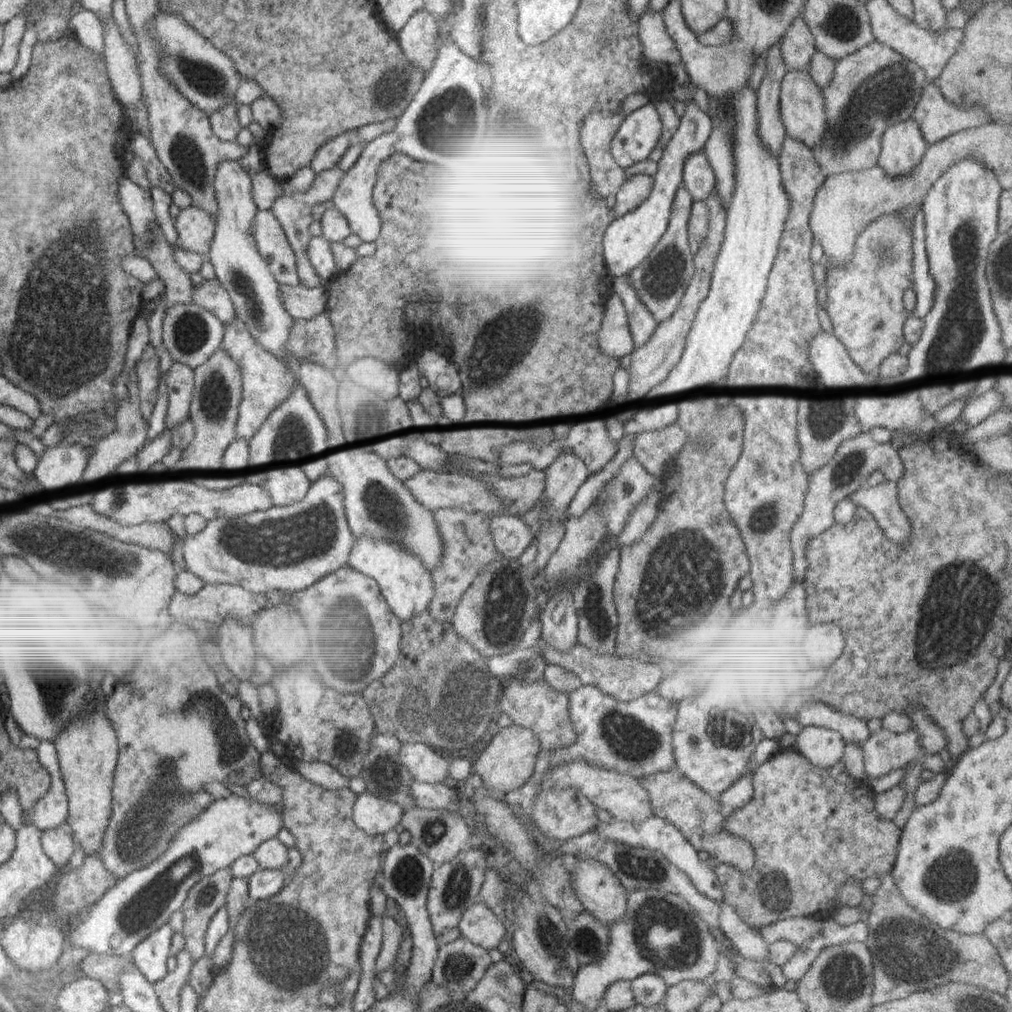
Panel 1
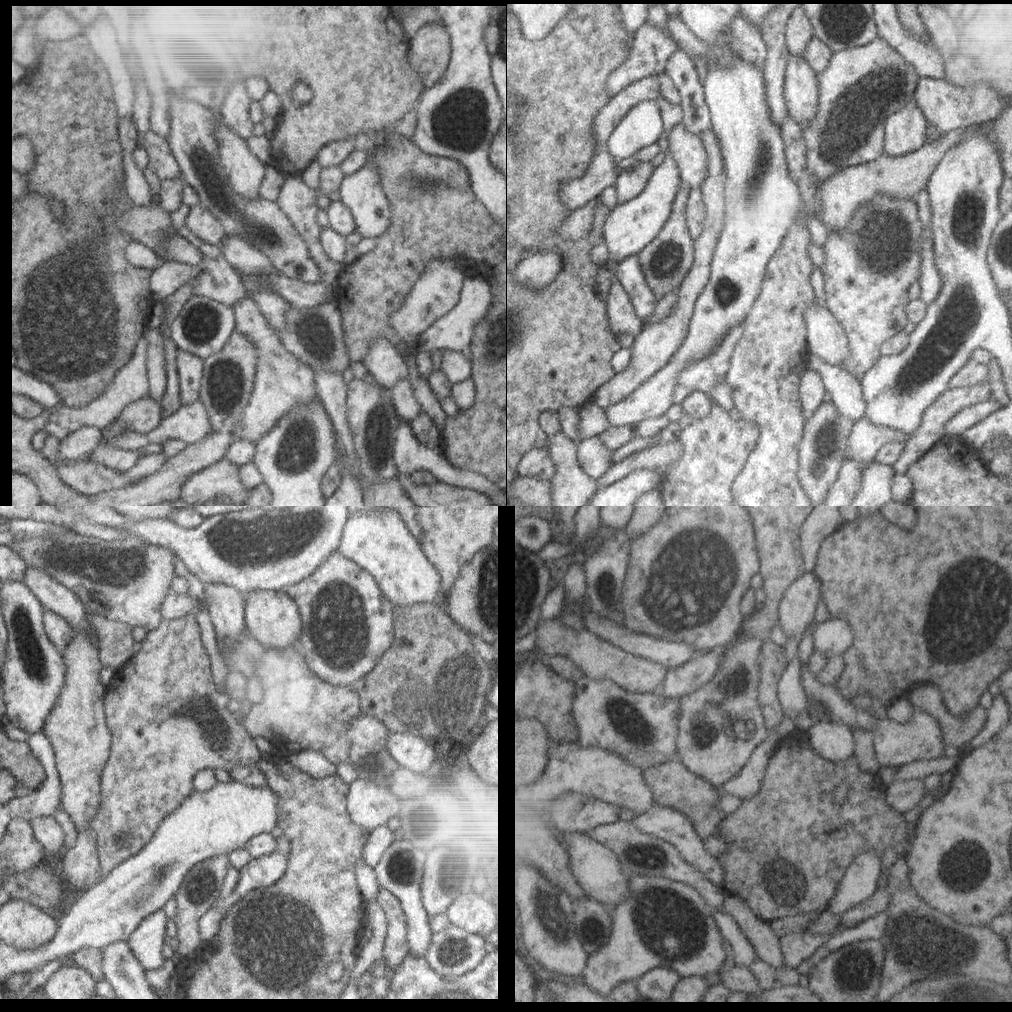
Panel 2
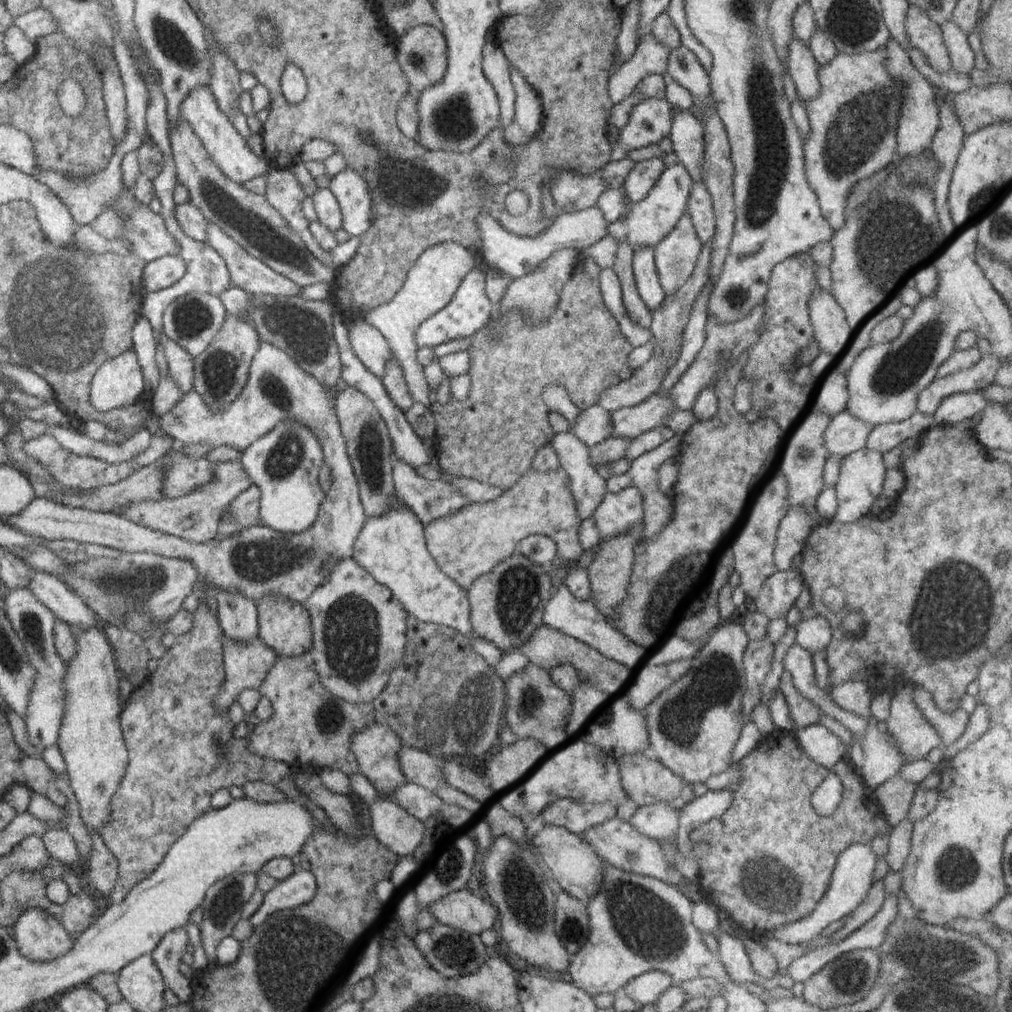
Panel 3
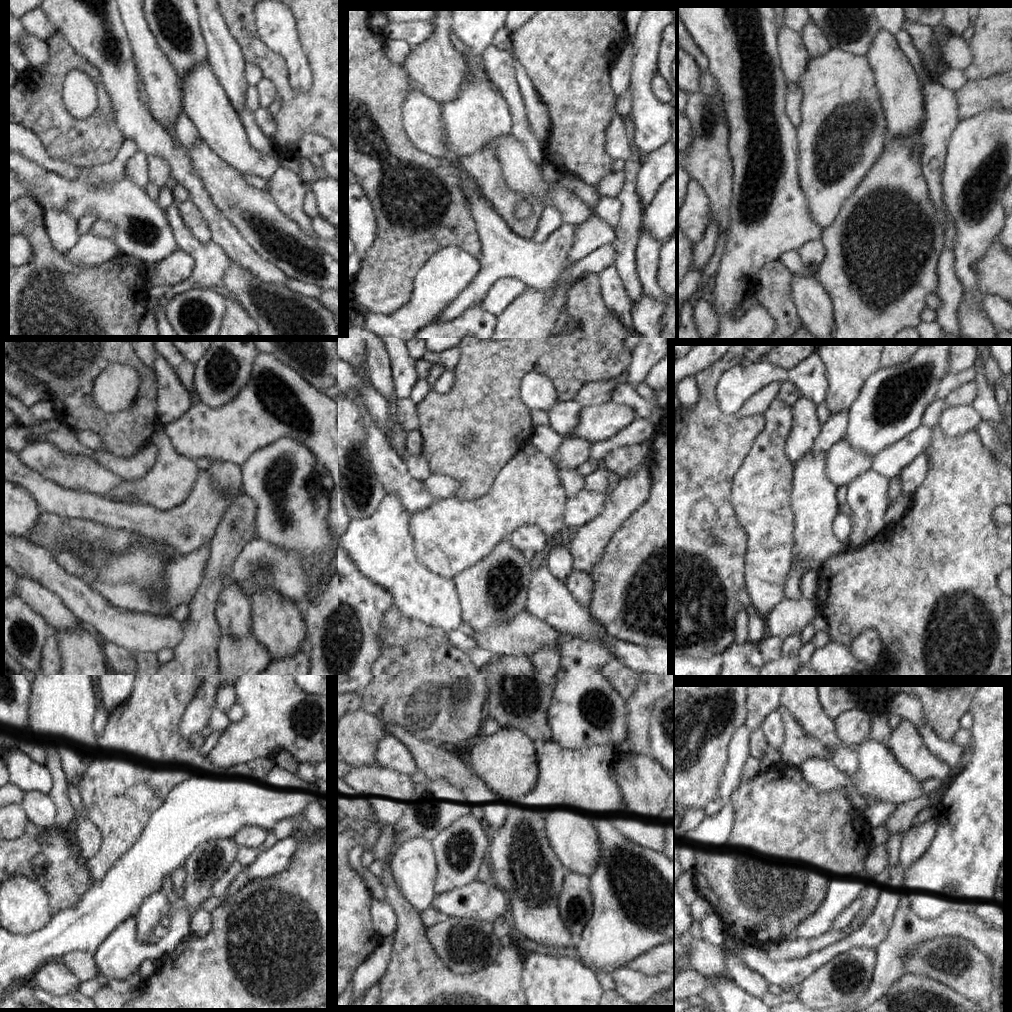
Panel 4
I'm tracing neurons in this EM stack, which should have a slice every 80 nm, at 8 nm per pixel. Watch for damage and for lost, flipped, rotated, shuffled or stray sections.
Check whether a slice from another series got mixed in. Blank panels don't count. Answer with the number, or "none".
none

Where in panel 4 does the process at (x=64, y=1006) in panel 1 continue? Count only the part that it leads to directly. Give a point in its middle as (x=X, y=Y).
(x=56, y=979)

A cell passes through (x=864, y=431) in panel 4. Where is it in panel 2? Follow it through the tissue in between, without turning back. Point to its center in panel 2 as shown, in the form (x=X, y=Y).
(x=964, y=192)

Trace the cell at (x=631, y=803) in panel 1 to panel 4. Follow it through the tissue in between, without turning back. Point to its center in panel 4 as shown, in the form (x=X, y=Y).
(x=568, y=783)

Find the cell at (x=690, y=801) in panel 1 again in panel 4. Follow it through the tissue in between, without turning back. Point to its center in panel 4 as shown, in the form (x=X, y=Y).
(x=647, y=791)

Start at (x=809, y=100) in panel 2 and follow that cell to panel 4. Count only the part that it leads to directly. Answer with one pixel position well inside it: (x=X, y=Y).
(x=793, y=56)

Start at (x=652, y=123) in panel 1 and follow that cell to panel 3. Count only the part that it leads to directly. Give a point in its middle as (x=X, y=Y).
(x=650, y=122)

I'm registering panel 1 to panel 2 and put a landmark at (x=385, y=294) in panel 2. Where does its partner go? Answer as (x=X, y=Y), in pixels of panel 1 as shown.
(x=375, y=299)

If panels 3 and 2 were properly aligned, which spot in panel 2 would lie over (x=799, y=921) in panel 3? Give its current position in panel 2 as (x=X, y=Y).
(x=811, y=914)

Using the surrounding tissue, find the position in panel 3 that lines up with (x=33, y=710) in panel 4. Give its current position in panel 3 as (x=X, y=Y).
(x=55, y=695)

